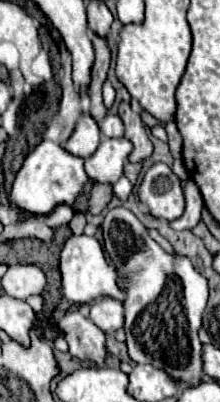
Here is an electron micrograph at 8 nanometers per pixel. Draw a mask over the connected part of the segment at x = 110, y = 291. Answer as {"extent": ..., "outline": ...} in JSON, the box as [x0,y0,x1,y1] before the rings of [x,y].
{"extent":[59,236,125,304],"outline":[[[71,236],[61,250],[59,270],[63,276],[63,298],[67,298],[71,304],[93,304],[97,298],[125,300],[125,294],[117,286],[117,270],[107,262],[105,250],[95,236]]]}

